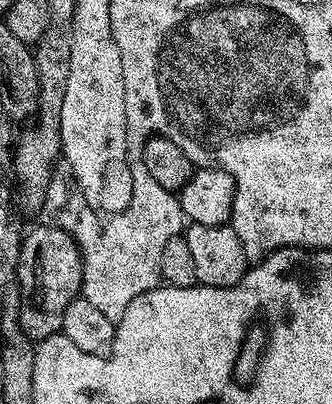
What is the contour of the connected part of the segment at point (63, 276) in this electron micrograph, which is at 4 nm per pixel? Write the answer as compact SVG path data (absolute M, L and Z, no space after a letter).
M33 226L24 231L17 265L17 287L21 290L21 307L19 308L19 324L21 330L31 340L40 340L60 331L63 324L63 312L67 312L67 304L71 304L81 292L81 255L77 253L77 245L62 226Z

